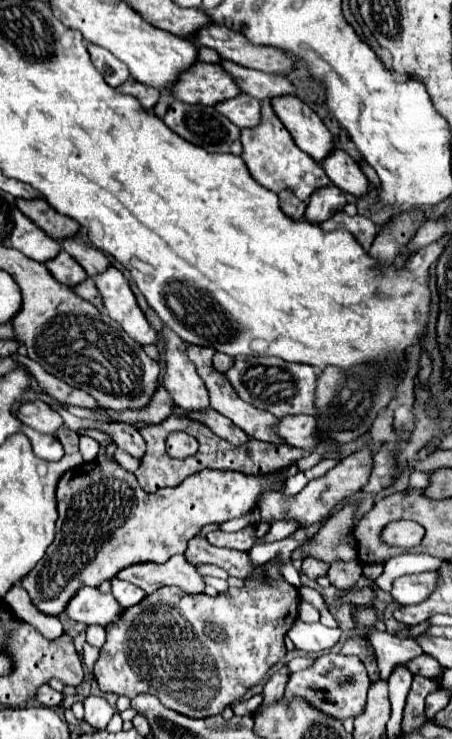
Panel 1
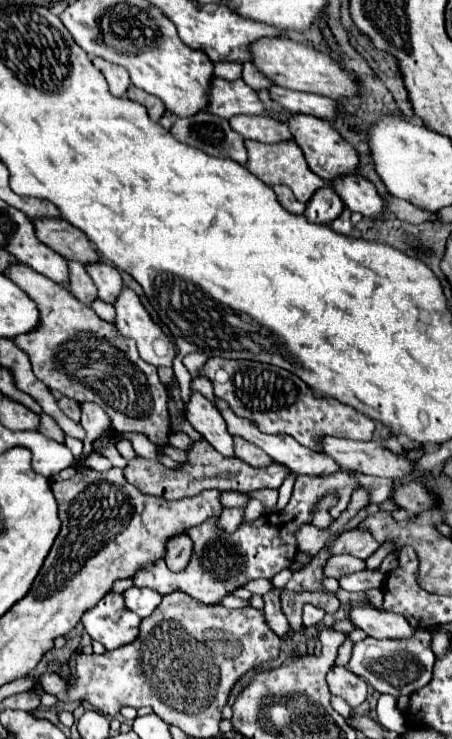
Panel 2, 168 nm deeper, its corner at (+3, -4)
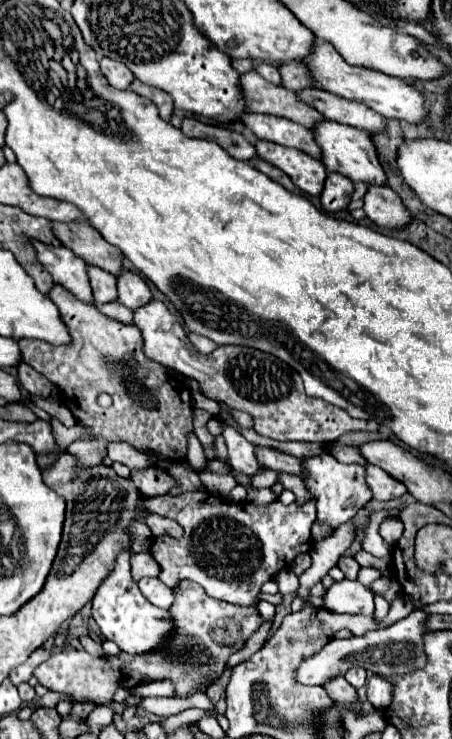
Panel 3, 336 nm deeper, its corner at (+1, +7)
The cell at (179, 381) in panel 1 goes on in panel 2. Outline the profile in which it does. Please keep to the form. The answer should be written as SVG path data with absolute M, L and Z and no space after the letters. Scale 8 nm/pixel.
M192 393L192 399L186 407L186 419L192 423L192 427L224 457L236 457L234 455L234 439L226 429L226 421L222 419L220 411L204 399L200 393Z

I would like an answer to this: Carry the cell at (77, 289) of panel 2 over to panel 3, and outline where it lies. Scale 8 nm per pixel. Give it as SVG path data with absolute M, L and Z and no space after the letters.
M88 264L88 278L94 294L96 304L104 304L108 300L116 300L116 284L114 284L114 274Z

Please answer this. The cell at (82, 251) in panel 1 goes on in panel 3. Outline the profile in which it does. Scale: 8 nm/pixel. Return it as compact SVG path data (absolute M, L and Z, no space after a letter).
M122 270L116 276L116 290L118 290L118 300L124 306L128 306L130 310L140 308L140 304L144 304L152 298L150 288L146 286L146 282L130 270Z

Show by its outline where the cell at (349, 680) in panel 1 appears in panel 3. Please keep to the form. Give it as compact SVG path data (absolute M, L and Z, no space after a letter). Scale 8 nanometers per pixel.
M350 668L344 678L346 678L354 688L362 688L362 686L366 684L366 672L364 672L364 668Z

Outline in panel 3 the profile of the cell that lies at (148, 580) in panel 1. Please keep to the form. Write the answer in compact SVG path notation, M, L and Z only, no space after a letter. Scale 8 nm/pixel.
M186 492L180 496L164 494L147 498L142 508L168 516L184 528L180 540L172 540L170 536L154 538L150 554L160 564L158 578L170 588L182 578L194 580L208 596L230 604L256 604L260 586L278 570L290 568L298 552L312 548L310 526L316 520L314 500L304 504L292 502L288 506L276 500L268 506L256 506L252 502L226 502L206 492Z

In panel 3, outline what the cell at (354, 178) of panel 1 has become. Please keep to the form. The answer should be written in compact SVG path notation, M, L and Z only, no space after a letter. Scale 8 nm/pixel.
M368 186L364 198L364 212L374 224L386 228L400 228L408 220L412 220L400 196L388 186Z

